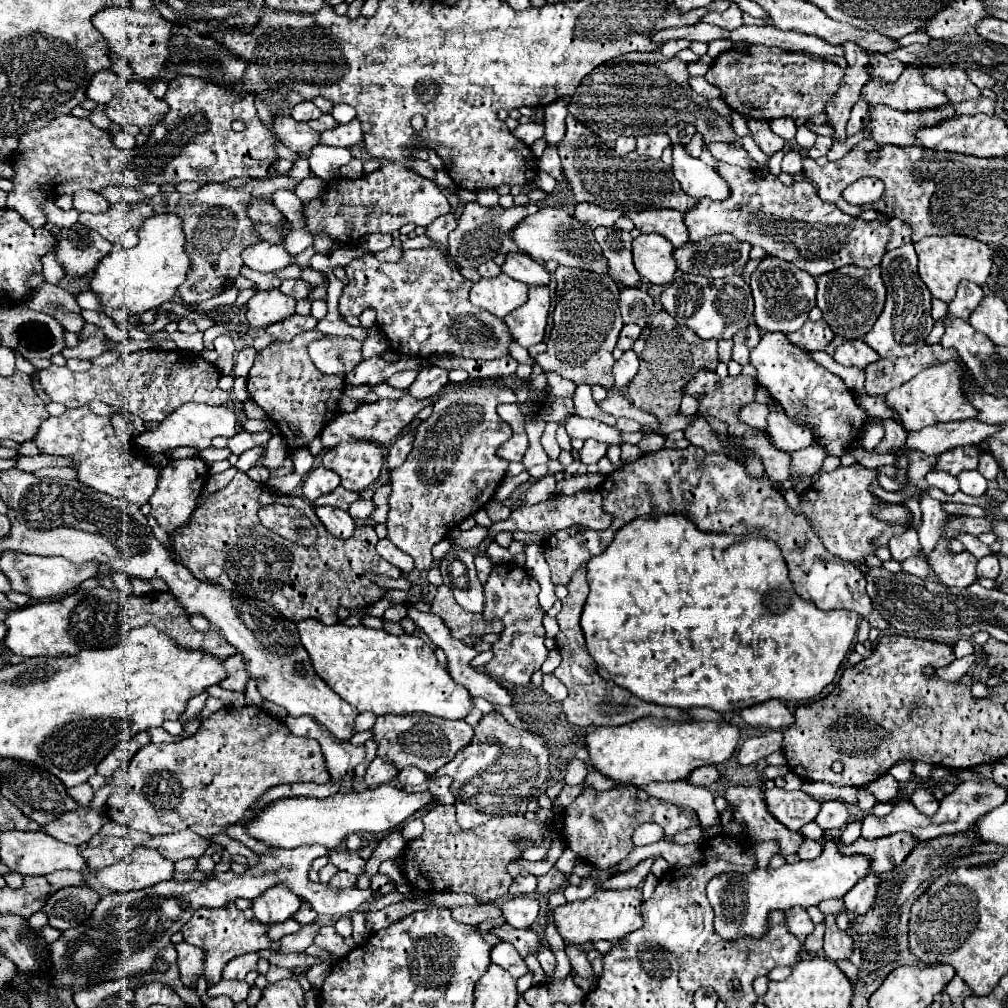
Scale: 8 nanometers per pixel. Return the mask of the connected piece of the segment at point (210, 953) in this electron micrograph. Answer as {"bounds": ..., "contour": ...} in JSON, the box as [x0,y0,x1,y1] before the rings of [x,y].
{"bounds":[182,903,270,983],"contour":[[[230,903],[230,907],[216,907],[216,909],[206,909],[200,907],[190,921],[182,927],[184,933],[184,941],[190,945],[198,945],[206,951],[206,961],[204,961],[204,975],[210,983],[218,983],[222,977],[222,969],[224,965],[244,953],[250,951],[262,951],[270,947],[270,939],[268,939],[268,929],[270,925],[258,923],[258,919],[244,919],[244,913]]]}

